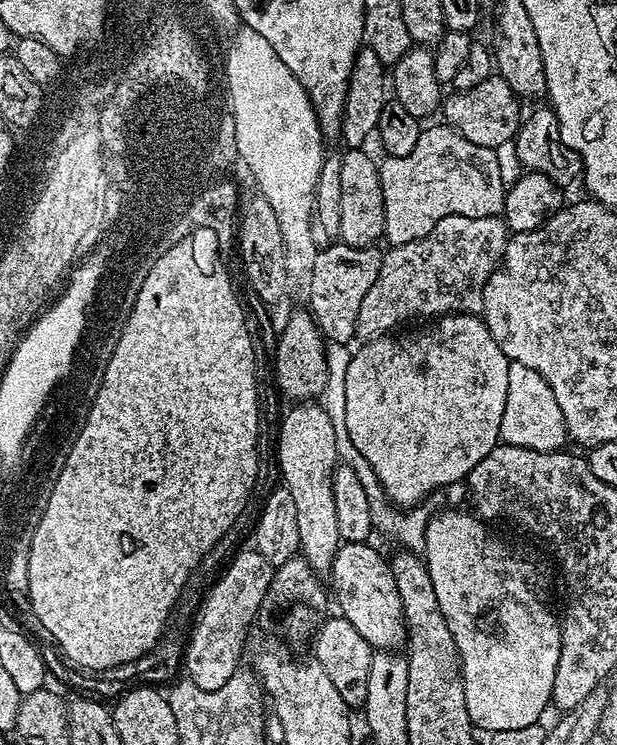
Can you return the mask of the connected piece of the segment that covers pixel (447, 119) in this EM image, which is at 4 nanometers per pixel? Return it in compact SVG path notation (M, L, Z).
M499 74L488 76L486 82L478 82L478 86L456 90L453 93L453 96L445 95L442 100L442 116L444 112L442 120L445 125L477 146L500 150L503 144L511 145L515 141L516 132L522 123L522 111L520 112L522 101L514 94L514 90L510 90L510 86L506 86L506 82Z

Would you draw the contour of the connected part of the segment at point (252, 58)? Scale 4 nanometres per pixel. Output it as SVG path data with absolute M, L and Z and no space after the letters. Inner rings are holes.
M241 27L236 39L236 48L232 51L230 96L236 101L237 132L239 133L240 151L248 157L253 172L259 177L255 185L259 195L270 202L274 214L278 214L278 226L282 229L282 242L286 246L286 274L293 289L307 289L318 243L312 237L312 215L316 212L316 187L320 184L320 175L324 172L324 144L326 138L320 132L320 123L314 106L298 78L290 74L286 62L278 58L274 46L258 34L258 30Z

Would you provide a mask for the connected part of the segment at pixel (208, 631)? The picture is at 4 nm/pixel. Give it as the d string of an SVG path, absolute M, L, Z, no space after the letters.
M240 550L230 560L228 566L220 572L218 579L211 585L212 593L203 597L199 611L195 613L194 623L190 628L188 646L184 649L183 667L187 679L193 680L204 692L218 690L241 667L240 659L244 656L244 643L248 640L248 631L252 628L256 616L261 615L260 607L266 598L266 590L272 581L274 566L255 550Z

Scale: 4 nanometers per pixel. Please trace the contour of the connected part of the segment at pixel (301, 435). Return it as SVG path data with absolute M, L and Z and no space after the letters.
M296 402L291 405L293 408L283 413L282 419L279 421L279 440L276 444L276 458L280 466L280 479L283 487L290 490L290 498L294 502L294 514L298 518L298 542L300 543L299 555L304 557L304 560L310 562L312 571L317 574L331 573L332 563L338 554L342 543L338 534L338 522L336 521L336 507L334 507L334 482L332 476L336 473L336 465L338 457L336 455L336 443L334 442L334 426L330 422L330 414L326 414L326 410L316 402Z

